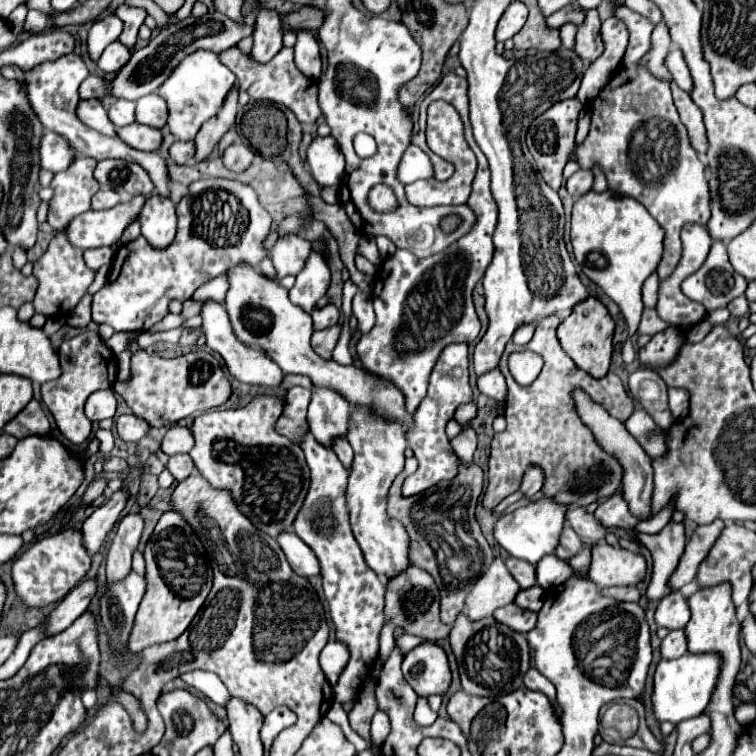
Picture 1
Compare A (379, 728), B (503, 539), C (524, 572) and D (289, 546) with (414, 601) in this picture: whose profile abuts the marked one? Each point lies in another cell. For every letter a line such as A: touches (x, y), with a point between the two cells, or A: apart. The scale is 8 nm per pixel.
A: apart
B: apart
C: apart
D: apart

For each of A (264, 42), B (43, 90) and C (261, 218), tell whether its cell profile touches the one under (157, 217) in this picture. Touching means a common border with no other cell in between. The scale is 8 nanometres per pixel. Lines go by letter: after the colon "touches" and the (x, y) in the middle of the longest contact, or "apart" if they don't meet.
A: apart
B: touches (161, 194)
C: touches (174, 235)

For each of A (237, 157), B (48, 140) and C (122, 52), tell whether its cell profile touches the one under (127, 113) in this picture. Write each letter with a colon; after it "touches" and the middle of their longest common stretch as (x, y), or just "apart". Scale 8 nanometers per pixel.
A: apart
B: apart
C: apart

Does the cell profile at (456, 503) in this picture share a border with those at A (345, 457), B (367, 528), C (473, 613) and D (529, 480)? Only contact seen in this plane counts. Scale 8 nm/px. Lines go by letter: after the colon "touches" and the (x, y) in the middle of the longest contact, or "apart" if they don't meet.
A: apart
B: touches (400, 521)
C: touches (475, 584)
D: apart

